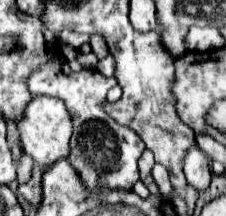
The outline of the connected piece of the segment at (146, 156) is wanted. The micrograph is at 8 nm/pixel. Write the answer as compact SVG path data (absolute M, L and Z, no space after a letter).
M145 149L138 160L140 180L147 185L147 189L149 189L155 197L159 197L159 195L161 195L161 193L159 193L159 187L155 185L155 181L153 181L153 177L151 177L151 169L153 169L153 165L155 165L155 161L153 161L153 153L148 149Z

